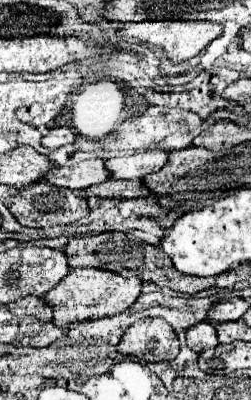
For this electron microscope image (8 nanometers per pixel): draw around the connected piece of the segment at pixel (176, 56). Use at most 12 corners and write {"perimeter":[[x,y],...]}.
{"perimeter":[[124,23],[120,35],[188,61],[222,33],[220,23]]}

